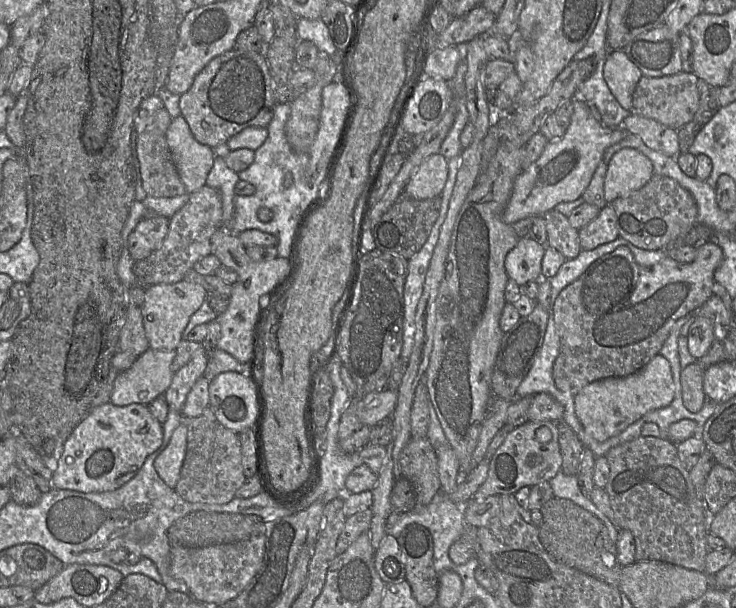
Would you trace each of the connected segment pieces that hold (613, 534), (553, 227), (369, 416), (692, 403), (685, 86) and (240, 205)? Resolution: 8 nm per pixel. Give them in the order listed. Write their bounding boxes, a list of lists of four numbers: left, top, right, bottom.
[[549,470,622,543],[543,209,582,259],[354,388,398,428],[680,361,706,413],[632,71,699,130],[223,81,348,258]]

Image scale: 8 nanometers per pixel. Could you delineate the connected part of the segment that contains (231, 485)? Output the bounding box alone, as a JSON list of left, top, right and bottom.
[176,408,246,504]

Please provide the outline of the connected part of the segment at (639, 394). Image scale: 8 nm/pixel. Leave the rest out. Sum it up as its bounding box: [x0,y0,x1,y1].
[574,355,674,442]

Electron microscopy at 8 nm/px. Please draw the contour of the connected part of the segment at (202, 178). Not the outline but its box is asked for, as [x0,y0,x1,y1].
[166,116,216,193]

